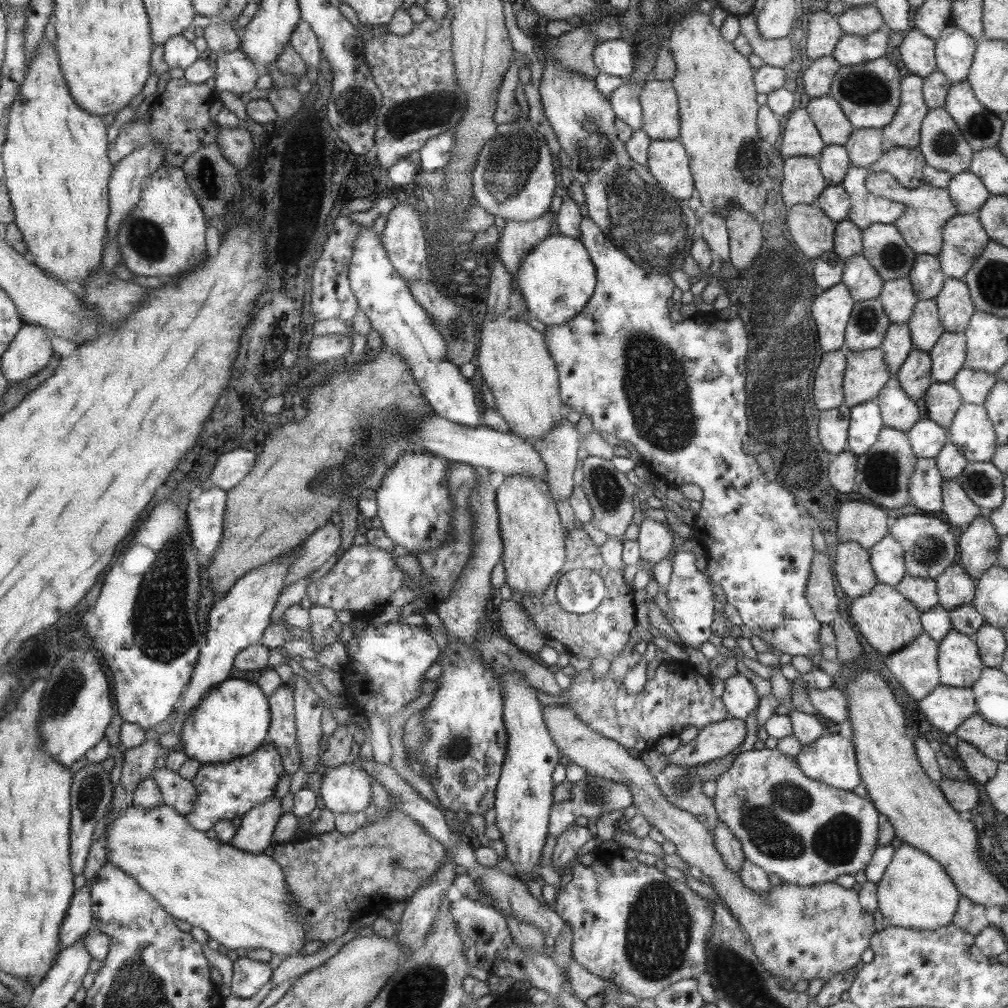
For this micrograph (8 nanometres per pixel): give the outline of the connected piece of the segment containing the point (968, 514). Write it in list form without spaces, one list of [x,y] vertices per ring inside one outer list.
[[[950,478],[943,481],[943,511],[949,524],[960,526],[963,530],[984,512],[972,502],[964,488]]]

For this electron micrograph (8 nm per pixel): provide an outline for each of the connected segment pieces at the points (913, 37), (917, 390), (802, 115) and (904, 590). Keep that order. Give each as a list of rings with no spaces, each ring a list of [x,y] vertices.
[[[916,29],[908,32],[899,51],[902,62],[911,74],[919,75],[924,80],[938,70],[935,46],[936,40],[928,38],[923,31]]]
[[[912,349],[911,356],[900,367],[896,376],[904,392],[912,400],[925,398],[934,379],[931,377],[931,355]]]
[[[805,108],[794,110],[785,125],[780,144],[784,159],[796,156],[815,158],[820,156],[826,143],[820,138],[816,125]]]
[[[908,575],[895,586],[900,594],[911,599],[921,612],[935,608],[939,604],[938,583],[932,578],[918,578]]]

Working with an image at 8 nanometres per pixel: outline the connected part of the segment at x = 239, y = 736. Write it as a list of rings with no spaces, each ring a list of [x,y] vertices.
[[[237,677],[229,678],[207,690],[197,708],[187,712],[187,717],[183,720],[182,734],[179,736],[179,748],[190,759],[197,760],[201,764],[226,762],[236,757],[246,756],[265,743],[266,734],[269,733],[268,726],[271,726],[270,710],[268,698],[257,683]]]

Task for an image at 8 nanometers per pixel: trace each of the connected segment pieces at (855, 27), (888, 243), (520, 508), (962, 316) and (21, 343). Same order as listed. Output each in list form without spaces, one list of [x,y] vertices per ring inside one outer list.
[[[875,5],[848,8],[838,17],[838,22],[845,34],[858,36],[868,36],[885,28],[884,18]]]
[[[871,225],[862,233],[863,255],[884,281],[906,278],[911,273],[918,254],[906,244],[895,225]]]
[[[518,475],[505,477],[496,492],[496,510],[499,510],[505,546],[501,558],[506,568],[505,582],[522,596],[541,597],[567,561],[567,531],[563,522],[560,522],[561,516],[559,510],[556,510],[558,503],[552,498],[547,478]]]
[[[947,277],[942,292],[934,300],[938,302],[938,314],[944,330],[964,333],[977,310],[967,283]]]
[[[24,323],[16,340],[1,358],[2,372],[10,382],[22,382],[43,371],[57,356],[49,328]]]

